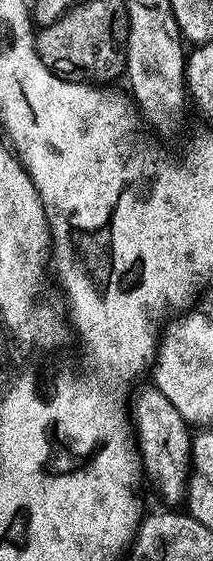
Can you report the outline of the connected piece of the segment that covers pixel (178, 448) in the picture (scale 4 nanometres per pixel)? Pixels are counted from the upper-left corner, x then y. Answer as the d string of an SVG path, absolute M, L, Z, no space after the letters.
M148 386L141 393L138 391L131 400L131 424L135 429L135 439L139 445L142 461L147 462L147 474L153 478L157 492L166 500L166 505L177 506L186 499L191 465L193 463L193 441L190 425L167 402L156 386Z

